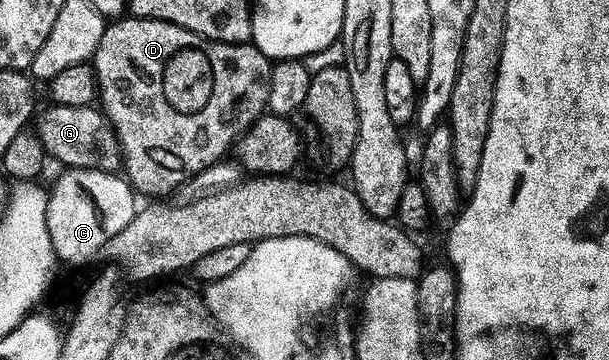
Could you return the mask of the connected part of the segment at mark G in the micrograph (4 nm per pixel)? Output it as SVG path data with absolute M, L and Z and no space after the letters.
M52 106L35 130L45 146L48 158L57 160L62 168L110 173L122 170L121 142L117 139L117 130L105 116L104 110L96 106Z

